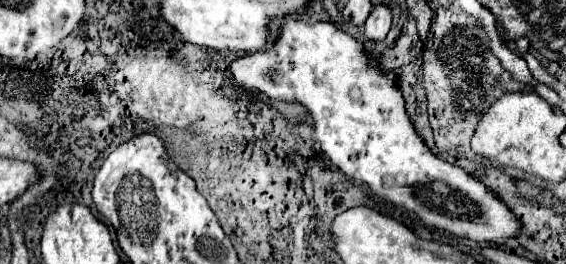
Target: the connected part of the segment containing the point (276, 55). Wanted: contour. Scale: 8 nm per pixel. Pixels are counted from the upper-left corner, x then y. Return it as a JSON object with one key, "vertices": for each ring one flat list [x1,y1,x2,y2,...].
{"vertices":[[290,17,288,23,282,27,282,37,274,43,270,51,252,53,236,59,230,65,230,71,236,77,236,83,244,87,262,91,268,97,302,103,316,121,316,137,322,145,322,151,338,169,366,183,374,195,386,199,388,203,400,205,416,213,426,225,478,243,502,243,520,235,522,225,518,217,498,197,498,193,486,187,478,177,436,157,430,151,430,147,416,133,406,113,404,97,396,81,398,75,394,71,384,71,378,61,368,55,364,45,342,29,330,23,310,23,298,17]]}

